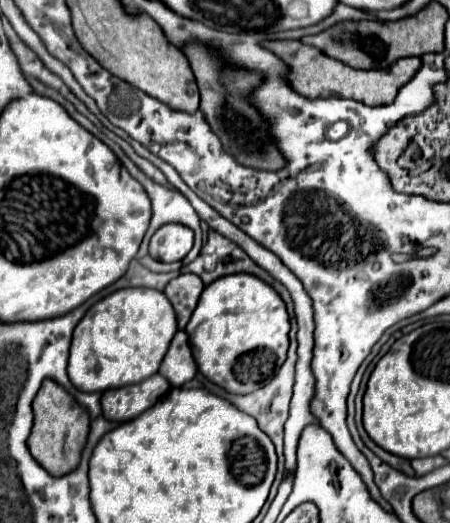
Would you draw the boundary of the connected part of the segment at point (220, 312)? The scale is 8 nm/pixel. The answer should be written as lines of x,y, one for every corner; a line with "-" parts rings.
237,273
205,287
185,327
199,371
231,393
253,393
269,383
287,357
289,315
283,299
259,277

